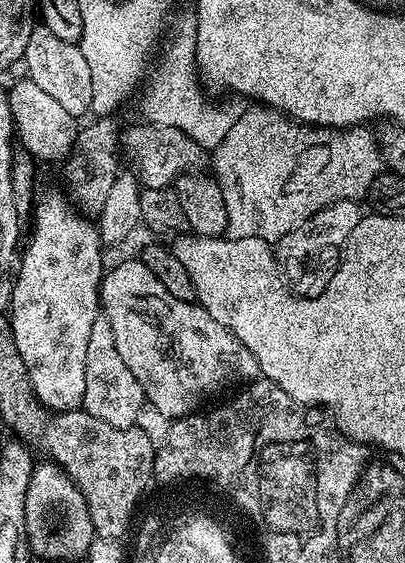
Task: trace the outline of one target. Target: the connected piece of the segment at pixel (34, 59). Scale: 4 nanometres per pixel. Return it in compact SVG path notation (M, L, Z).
M35 26L31 30L31 39L27 41L27 50L23 57L23 65L28 79L35 82L35 86L51 94L63 110L81 118L93 106L93 83L91 82L91 66L87 66L87 58L83 58L83 50L71 42L65 42L58 35L51 34L51 30L44 26Z

